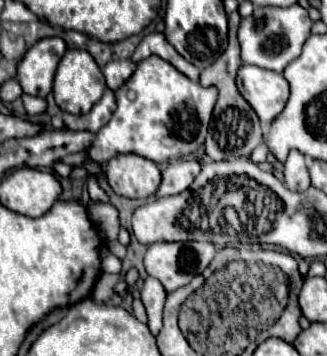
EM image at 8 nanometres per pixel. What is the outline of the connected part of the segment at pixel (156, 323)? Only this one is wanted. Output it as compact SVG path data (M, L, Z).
M147 277L145 279L145 285L141 289L141 301L147 309L147 315L149 315L149 321L147 321L147 327L151 329L153 335L159 335L161 327L163 327L163 305L165 305L165 289L163 285L153 279L153 277Z

